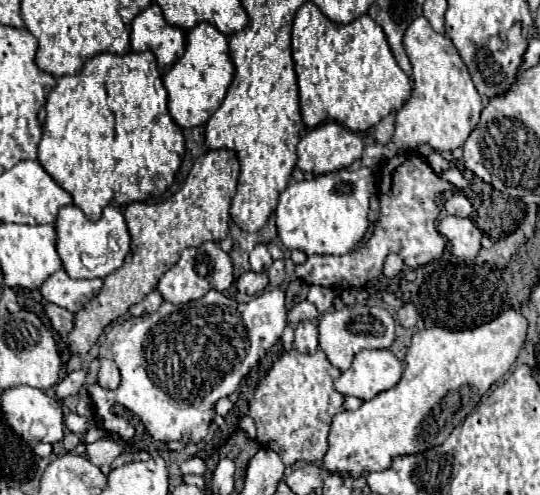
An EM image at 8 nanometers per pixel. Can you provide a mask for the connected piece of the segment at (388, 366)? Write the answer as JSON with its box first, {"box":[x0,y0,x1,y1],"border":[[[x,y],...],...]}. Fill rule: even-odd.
{"box":[335,349,403,401],"border":[[[389,349],[361,351],[355,355],[353,365],[339,375],[335,389],[341,395],[353,395],[369,401],[377,393],[397,385],[401,373],[403,365]]]}

